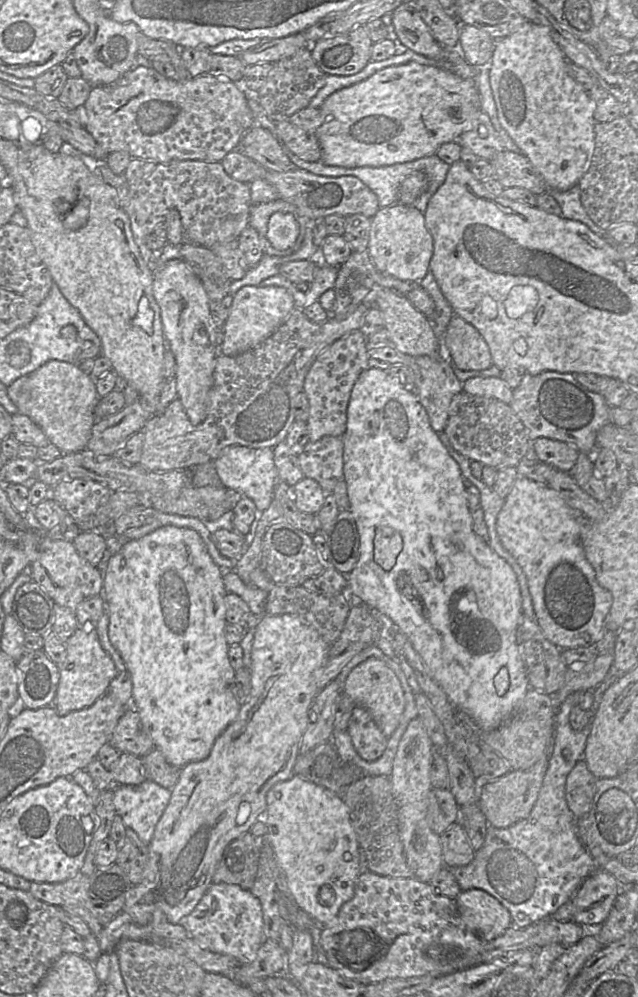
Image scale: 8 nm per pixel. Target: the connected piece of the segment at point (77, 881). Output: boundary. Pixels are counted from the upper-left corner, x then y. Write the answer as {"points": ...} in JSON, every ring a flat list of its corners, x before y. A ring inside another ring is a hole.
{"points":[[78,872,73,878,61,883,32,882,28,891,36,899,83,919,99,940,104,927,91,911,89,881,90,877]]}

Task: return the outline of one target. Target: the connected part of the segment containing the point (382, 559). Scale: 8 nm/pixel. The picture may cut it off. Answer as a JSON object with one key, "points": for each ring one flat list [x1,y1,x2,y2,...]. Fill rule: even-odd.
{"points":[[380,526,375,531,373,545,374,561,386,571,393,568,403,547,400,533,390,526]]}

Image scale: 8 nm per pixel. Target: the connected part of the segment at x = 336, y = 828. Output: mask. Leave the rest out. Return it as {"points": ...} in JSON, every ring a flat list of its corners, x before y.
{"points":[[292,774,288,780,276,783,266,794,266,821,269,843,277,863,285,874,287,886,297,905,322,927,333,922,342,905,351,900,360,875,356,833,343,801,343,794,336,794]]}

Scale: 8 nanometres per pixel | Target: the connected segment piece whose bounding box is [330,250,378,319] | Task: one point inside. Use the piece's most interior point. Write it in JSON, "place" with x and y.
{"place":[355,278]}

